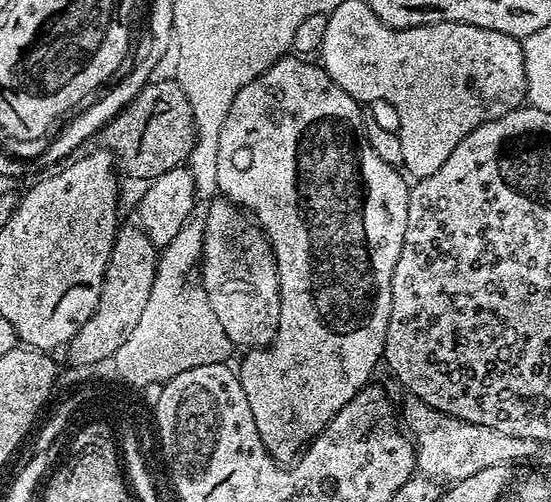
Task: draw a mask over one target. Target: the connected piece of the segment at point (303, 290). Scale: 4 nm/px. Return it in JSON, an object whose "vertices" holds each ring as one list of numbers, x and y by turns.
{"vertices":[[289,53,279,58,266,69,255,81,243,85,239,93,235,93,235,101,231,101,231,109,227,109,227,117,223,121,223,133,219,133,219,161,217,162,217,190,230,203,250,212,261,224,262,231,272,244,277,257,277,280,281,286,281,308,279,309,279,325,272,343,267,347,255,347,244,352,245,360,239,366,243,393,247,393,247,405,251,405,251,414,255,417,255,425,259,429,267,453,276,463,292,464,300,456,303,448,310,443,359,393,362,387,370,382,369,374,382,362,387,337,387,321,391,317,391,277,395,273,395,265,399,261,399,253,403,249,403,233,407,233,407,205,409,204,410,184,405,183,406,176,398,168,387,165,365,136,365,115,362,104,352,99,346,91,339,89,335,81,326,73,324,67,305,57]]}

